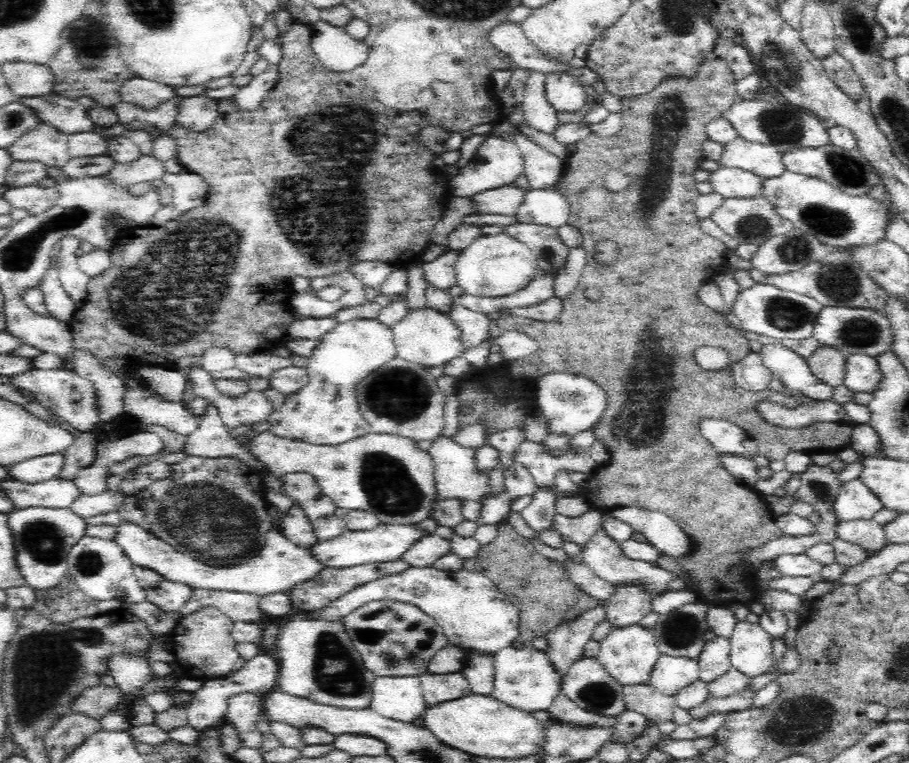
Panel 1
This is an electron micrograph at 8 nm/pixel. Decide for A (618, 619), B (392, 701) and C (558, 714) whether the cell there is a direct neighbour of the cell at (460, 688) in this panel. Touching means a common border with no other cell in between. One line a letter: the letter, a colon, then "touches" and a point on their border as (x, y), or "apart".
A: apart
B: touches (422, 691)
C: apart

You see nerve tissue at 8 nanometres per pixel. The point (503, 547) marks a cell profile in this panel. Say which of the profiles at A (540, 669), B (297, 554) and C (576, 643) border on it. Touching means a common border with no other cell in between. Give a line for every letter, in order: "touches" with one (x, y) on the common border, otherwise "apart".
A: touches (521, 647)
B: apart
C: touches (571, 620)

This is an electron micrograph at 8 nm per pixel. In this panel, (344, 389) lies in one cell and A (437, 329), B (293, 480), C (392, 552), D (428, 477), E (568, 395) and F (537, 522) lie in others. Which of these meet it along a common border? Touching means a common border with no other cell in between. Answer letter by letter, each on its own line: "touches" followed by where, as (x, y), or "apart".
A: touches (393, 342)
B: apart
C: apart
D: touches (313, 442)
E: apart
F: apart

